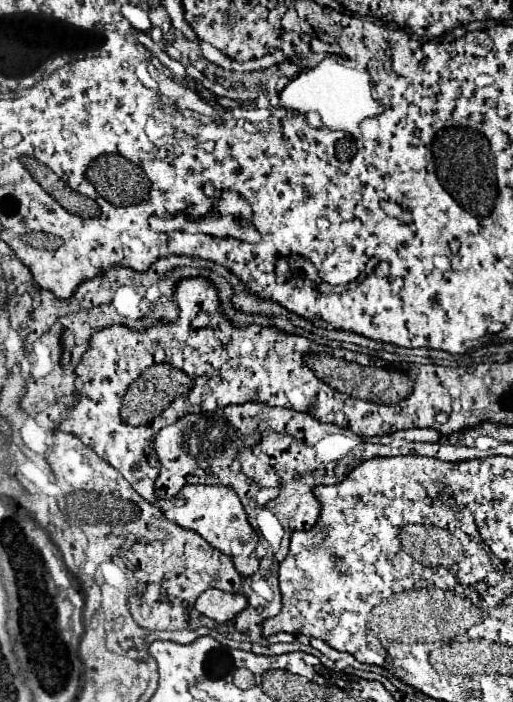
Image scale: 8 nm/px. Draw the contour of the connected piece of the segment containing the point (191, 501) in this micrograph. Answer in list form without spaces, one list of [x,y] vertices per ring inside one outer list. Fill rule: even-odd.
[[[185,485],[173,501],[163,501],[161,511],[169,521],[179,523],[185,529],[199,533],[221,553],[233,557],[237,573],[245,579],[259,570],[259,557],[255,553],[257,533],[247,521],[247,513],[231,487],[225,485]]]

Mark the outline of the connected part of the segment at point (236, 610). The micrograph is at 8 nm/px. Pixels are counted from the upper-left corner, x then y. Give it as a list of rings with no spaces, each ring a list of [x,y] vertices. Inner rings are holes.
[[[211,587],[197,599],[195,609],[217,623],[225,623],[233,617],[237,617],[247,607],[247,597],[237,593],[226,593],[217,588]]]

